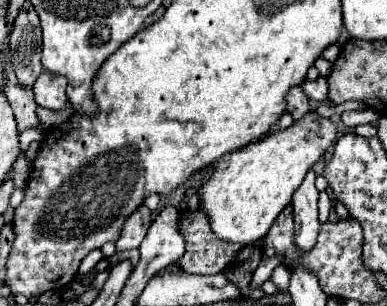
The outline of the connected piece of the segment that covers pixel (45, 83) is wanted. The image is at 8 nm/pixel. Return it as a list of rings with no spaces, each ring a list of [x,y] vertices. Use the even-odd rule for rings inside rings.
[[[42,72],[32,86],[34,102],[44,108],[60,110],[66,104],[66,78],[52,72]]]

